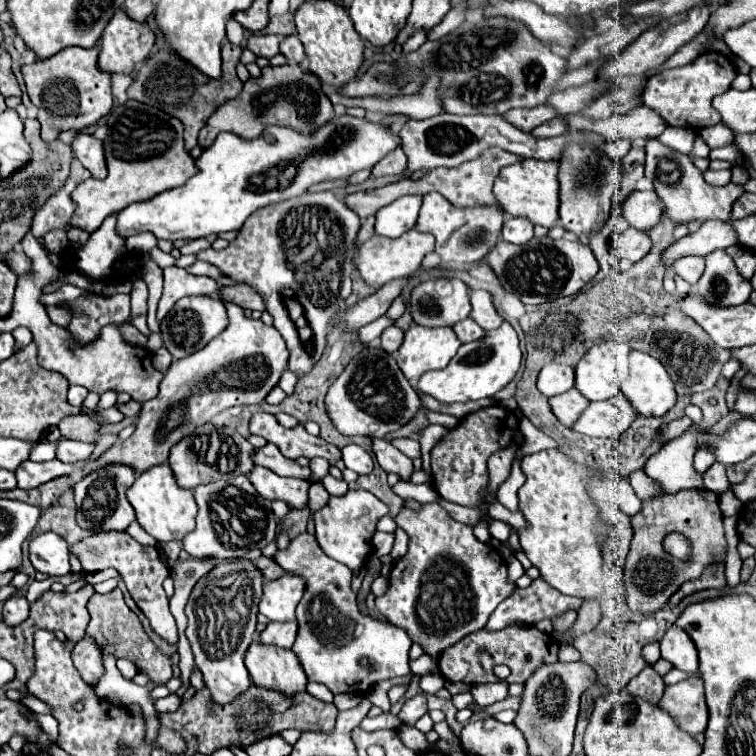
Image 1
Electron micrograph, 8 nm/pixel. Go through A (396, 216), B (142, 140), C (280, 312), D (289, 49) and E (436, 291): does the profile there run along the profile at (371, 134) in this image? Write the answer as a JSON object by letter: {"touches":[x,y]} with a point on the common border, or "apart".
{"A":"apart","B":{"touches":[163,190]},"C":{"touches":[271,204]},"D":"apart","E":"apart"}

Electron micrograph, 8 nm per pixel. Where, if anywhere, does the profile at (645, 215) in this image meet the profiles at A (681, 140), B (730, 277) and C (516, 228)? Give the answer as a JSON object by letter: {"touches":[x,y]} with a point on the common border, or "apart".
{"A":"apart","B":"apart","C":"apart"}

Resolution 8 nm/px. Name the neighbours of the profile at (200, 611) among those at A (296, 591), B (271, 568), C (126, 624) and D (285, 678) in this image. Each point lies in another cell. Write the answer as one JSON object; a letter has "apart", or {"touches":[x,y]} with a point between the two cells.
{"A":{"touches":[261,596]},"B":{"touches":[258,568]},"C":"apart","D":{"touches":[245,664]}}

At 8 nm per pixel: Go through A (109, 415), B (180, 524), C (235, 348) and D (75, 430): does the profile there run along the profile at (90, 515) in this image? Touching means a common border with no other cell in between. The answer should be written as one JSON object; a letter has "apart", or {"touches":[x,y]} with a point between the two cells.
{"A":"apart","B":{"touches":[128,499]},"C":{"touches":[114,463]},"D":"apart"}

